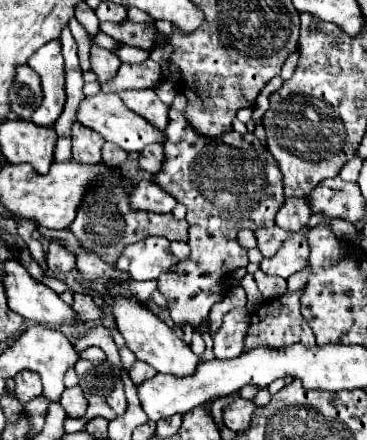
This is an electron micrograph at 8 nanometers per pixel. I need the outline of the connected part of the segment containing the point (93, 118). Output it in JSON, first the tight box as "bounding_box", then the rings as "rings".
{"bounding_box":[77,92,167,152],"rings":[[[99,92],[95,96],[87,96],[85,102],[81,102],[81,106],[79,106],[77,120],[81,124],[89,126],[91,130],[95,130],[107,142],[113,142],[113,144],[121,146],[127,152],[141,152],[145,146],[151,146],[151,144],[165,144],[165,138],[167,138],[163,130],[155,128],[153,124],[149,124],[139,114],[127,110],[127,106],[121,102],[121,98],[117,94]]]}

